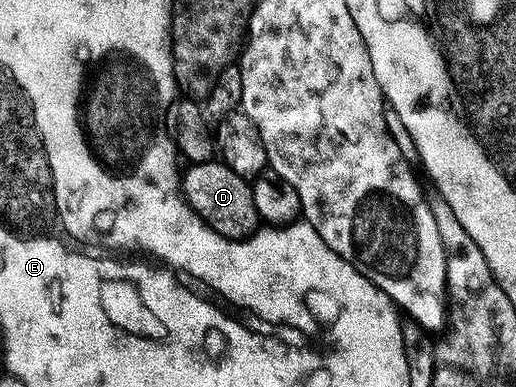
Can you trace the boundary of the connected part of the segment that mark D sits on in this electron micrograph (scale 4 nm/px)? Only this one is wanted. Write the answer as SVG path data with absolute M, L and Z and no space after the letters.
M224 161L194 163L183 175L183 194L191 209L215 233L228 239L246 240L262 226L263 220L255 209L255 197L250 180L244 179Z

